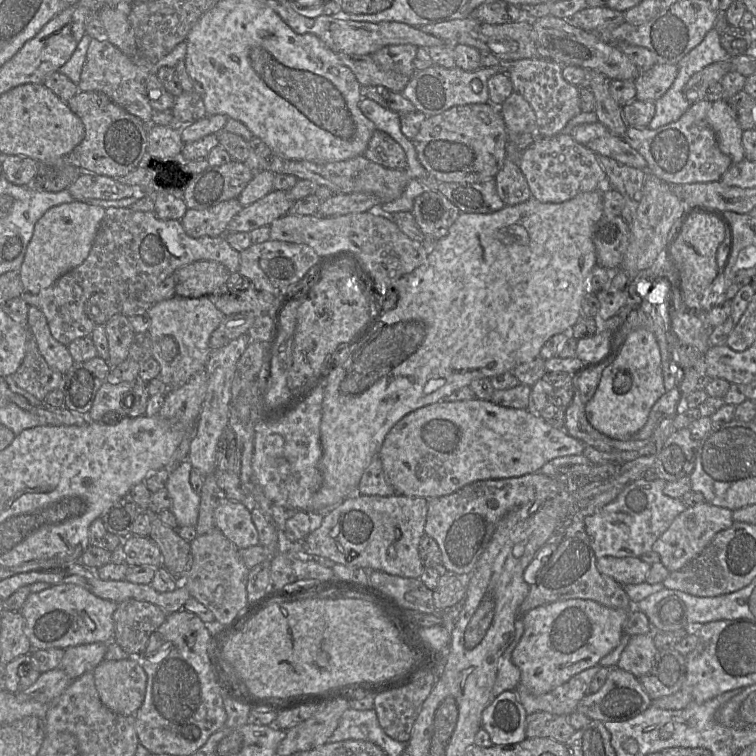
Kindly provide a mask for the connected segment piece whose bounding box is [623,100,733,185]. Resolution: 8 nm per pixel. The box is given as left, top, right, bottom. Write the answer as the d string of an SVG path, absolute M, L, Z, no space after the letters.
M707 100L694 103L678 121L655 130L628 126L623 139L645 158L646 171L670 185L718 181L733 162L720 150L707 120L711 105Z

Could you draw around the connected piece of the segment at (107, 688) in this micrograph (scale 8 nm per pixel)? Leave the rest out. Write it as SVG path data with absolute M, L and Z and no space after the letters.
M139 659L103 660L93 675L99 698L109 710L123 716L135 715L147 686L147 676Z

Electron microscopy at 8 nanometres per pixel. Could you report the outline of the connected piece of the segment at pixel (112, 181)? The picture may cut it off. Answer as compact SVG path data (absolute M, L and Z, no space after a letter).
M82 173L70 183L67 190L75 200L118 200L132 197L140 191L140 187L122 184L116 178L106 175Z

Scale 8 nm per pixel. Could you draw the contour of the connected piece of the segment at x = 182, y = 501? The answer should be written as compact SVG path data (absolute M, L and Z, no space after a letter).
M189 460L171 467L166 484L172 501L169 510L174 514L179 527L195 527L198 520L200 495L194 492L190 484L192 470Z

